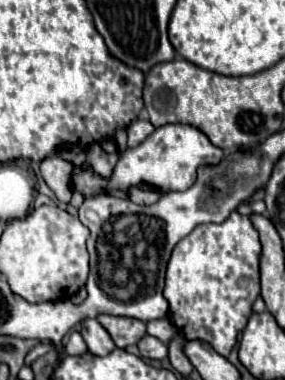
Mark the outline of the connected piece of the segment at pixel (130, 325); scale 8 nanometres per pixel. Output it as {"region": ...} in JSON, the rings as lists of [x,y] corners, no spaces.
{"region":[[[99,314],[97,320],[111,334],[117,348],[127,348],[131,344],[137,344],[145,336],[145,322],[141,320],[109,316],[109,314]]]}

